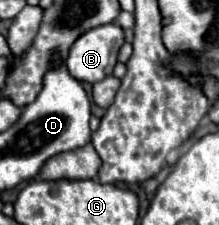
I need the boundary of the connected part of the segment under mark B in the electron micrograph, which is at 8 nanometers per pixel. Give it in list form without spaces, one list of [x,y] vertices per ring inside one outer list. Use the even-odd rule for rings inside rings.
[[[116,22],[88,30],[70,48],[70,56],[66,60],[70,76],[88,84],[104,80],[112,74],[122,44],[124,32]]]

